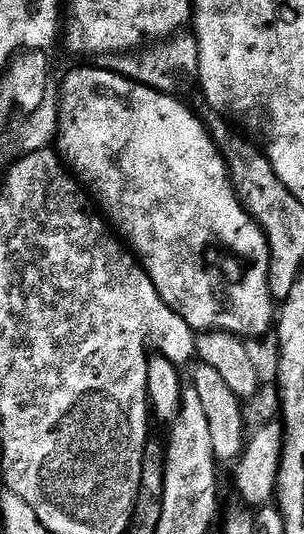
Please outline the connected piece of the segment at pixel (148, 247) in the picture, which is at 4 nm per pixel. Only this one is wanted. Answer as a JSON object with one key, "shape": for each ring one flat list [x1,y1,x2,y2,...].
{"shape":[[81,67,78,71,73,71,66,77,65,85,63,89,60,88,59,91,59,106,61,109,61,122,59,124,59,147,61,143,61,151,59,150,60,158,63,160,66,168,68,168,68,170,75,176,77,182,85,188,86,192,88,192,90,196,95,197,96,206,103,212,104,218,111,224,112,230,116,232,116,234,127,244,128,250,132,252,137,262,141,264,141,268,143,268,143,270,151,277,151,281,155,285,155,289,159,293,159,297,164,303,166,303,166,305,169,306,170,309,172,309,174,313,177,314,177,318,182,324,185,322,187,326,194,327,194,332,197,333,224,333,226,335,232,335,242,341,260,339,262,336,268,336,275,327,275,307,273,311,275,300,273,297,273,291,269,287,269,266,273,263,273,255,269,252,269,242,267,241,265,234,261,232,261,227,253,218,251,218,251,216,247,214,247,212,245,212,245,206,241,204,241,200,237,197,235,179,234,176,229,174,228,163,226,163,225,158,222,157,221,151,217,148,217,144,213,142,213,136,209,134,206,124,204,122,201,124,200,121,197,120,196,117,193,116,179,100,177,100,179,98,174,97,173,95,164,95,161,92,153,91,151,88,147,88,136,81,130,82,130,84,130,87,128,87,128,85,125,84,115,72,100,71,97,67]]}

